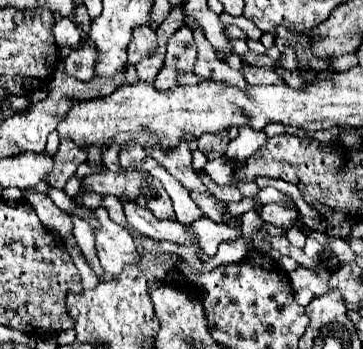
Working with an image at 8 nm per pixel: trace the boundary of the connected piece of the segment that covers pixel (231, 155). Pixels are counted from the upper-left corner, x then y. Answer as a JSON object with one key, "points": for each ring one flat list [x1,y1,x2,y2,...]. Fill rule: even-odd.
{"points":[[240,125,238,135,228,145,226,155,232,161,244,161,248,155,258,151,266,141,268,141,268,135,264,133,264,129,256,131,256,129,250,129,250,125]]}

